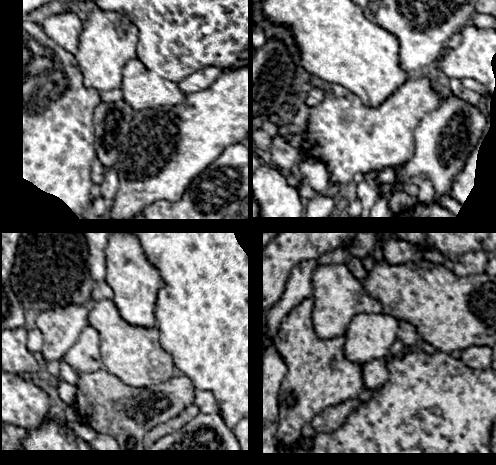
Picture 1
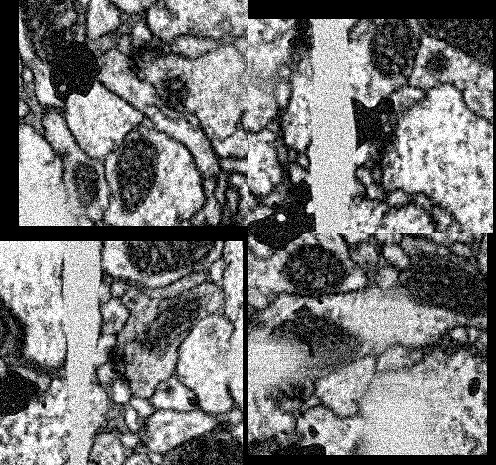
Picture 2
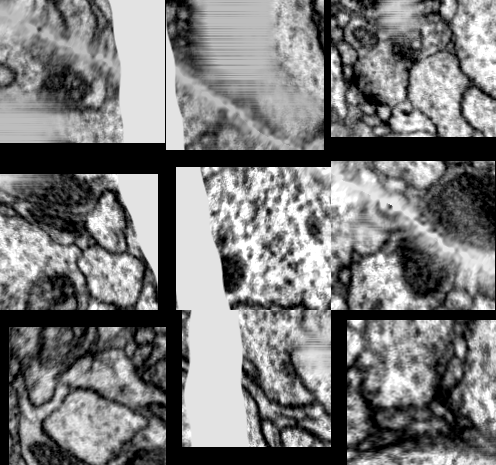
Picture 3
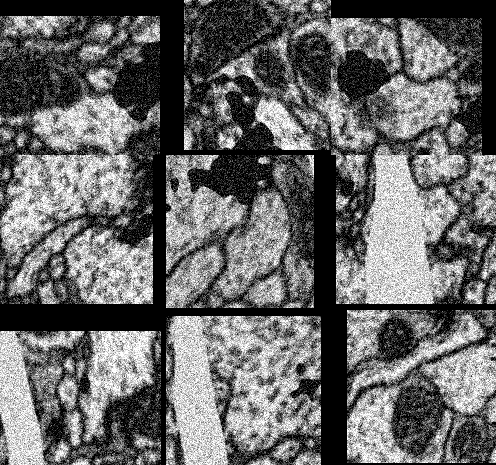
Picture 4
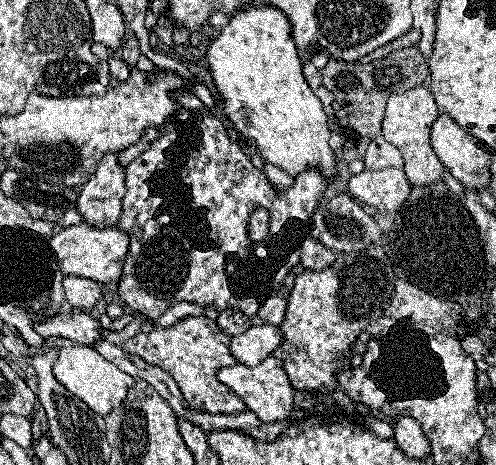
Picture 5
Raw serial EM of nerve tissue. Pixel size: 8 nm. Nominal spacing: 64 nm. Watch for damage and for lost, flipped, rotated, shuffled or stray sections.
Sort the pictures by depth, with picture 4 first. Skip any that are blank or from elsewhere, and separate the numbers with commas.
4, 2, 1, 3, 5

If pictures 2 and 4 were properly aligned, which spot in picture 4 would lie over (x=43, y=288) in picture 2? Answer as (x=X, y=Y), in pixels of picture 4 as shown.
(x=105, y=372)

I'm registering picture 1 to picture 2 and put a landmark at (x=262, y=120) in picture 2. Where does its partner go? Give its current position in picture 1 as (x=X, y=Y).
(x=373, y=320)

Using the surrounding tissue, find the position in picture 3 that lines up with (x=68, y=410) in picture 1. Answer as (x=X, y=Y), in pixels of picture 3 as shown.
(x=354, y=101)

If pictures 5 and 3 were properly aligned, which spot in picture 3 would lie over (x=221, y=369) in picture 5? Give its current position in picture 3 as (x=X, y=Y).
(x=293, y=349)

